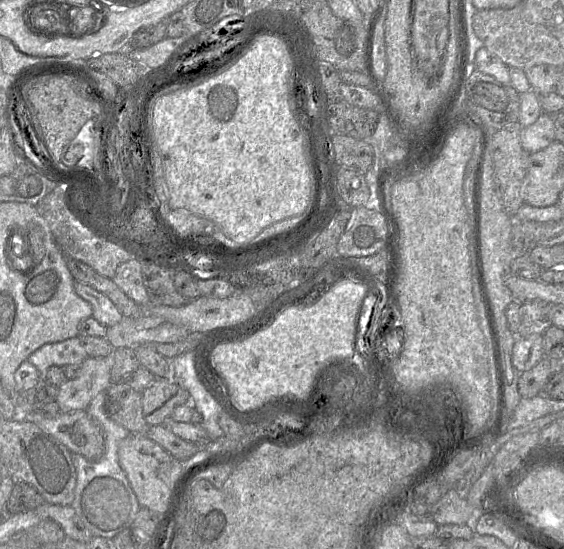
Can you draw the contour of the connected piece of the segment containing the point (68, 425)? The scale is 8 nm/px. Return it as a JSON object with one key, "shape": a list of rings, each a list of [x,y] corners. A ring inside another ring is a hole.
{"shape":[[[86,410],[61,413],[56,417],[48,418],[42,414],[33,414],[26,420],[32,420],[40,429],[53,436],[65,445],[72,454],[79,454],[89,461],[99,460],[105,452],[104,433],[100,425],[95,422]]]}

